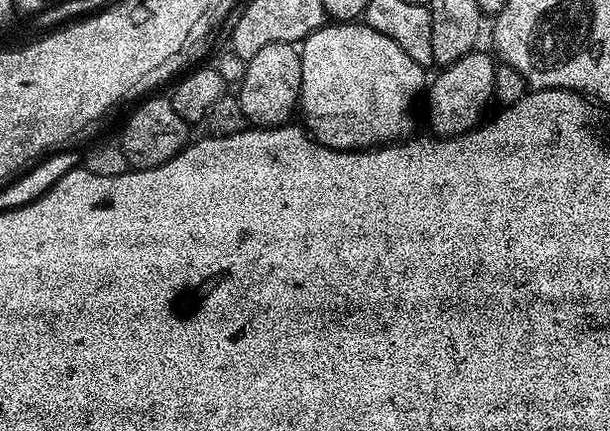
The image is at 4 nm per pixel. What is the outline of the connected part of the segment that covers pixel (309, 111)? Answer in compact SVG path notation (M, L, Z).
M332 21L327 25L312 31L305 39L302 40L302 46L299 48L300 60L302 61L302 85L300 86L300 102L298 104L299 114L304 114L302 120L303 126L309 135L316 139L322 145L326 145L330 149L338 149L339 151L363 151L369 147L383 147L385 143L394 143L403 140L405 137L411 136L412 131L412 106L416 103L416 98L421 98L422 92L426 87L425 68L419 67L414 61L410 61L410 57L406 57L406 53L402 53L402 49L398 49L398 45L394 45L394 41L390 41L390 37L386 37L382 33L378 33L374 29L370 29L360 21Z

